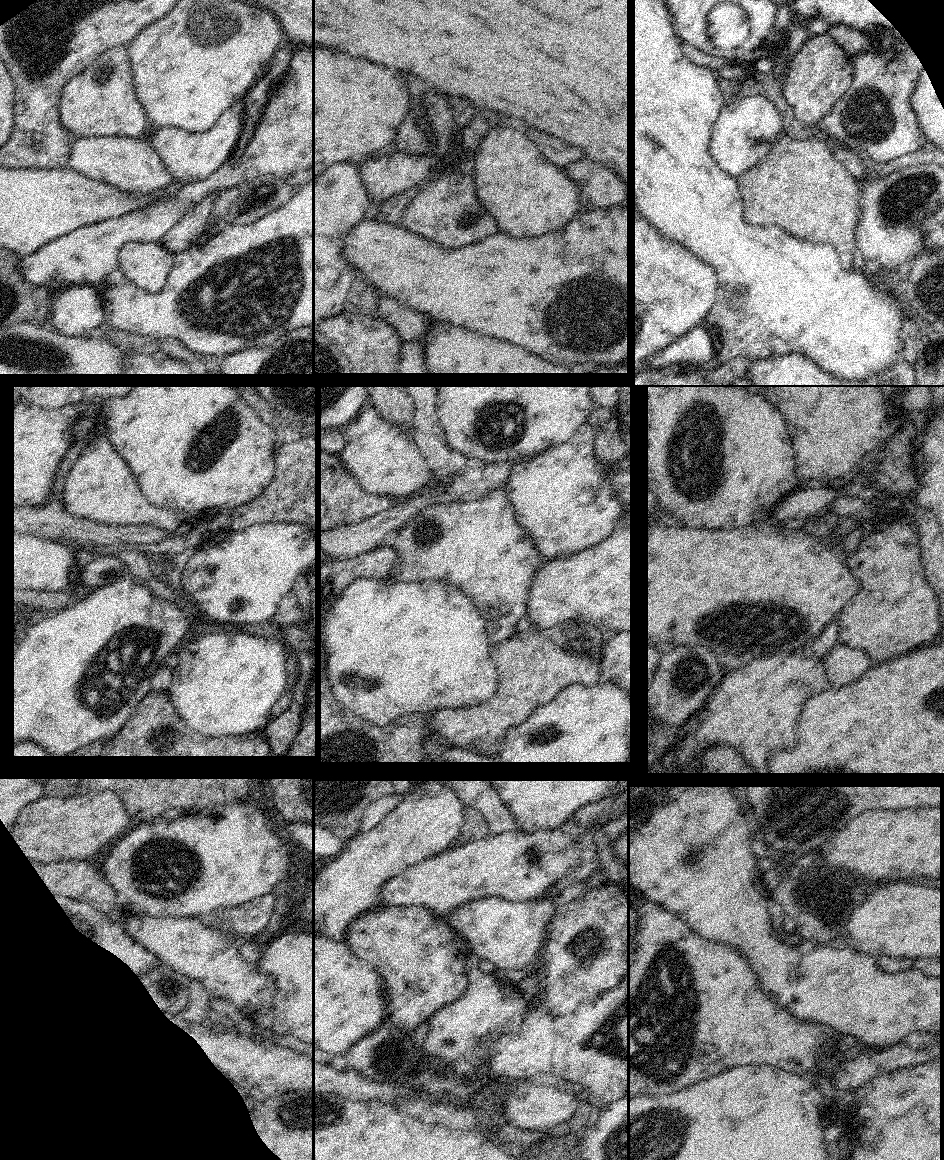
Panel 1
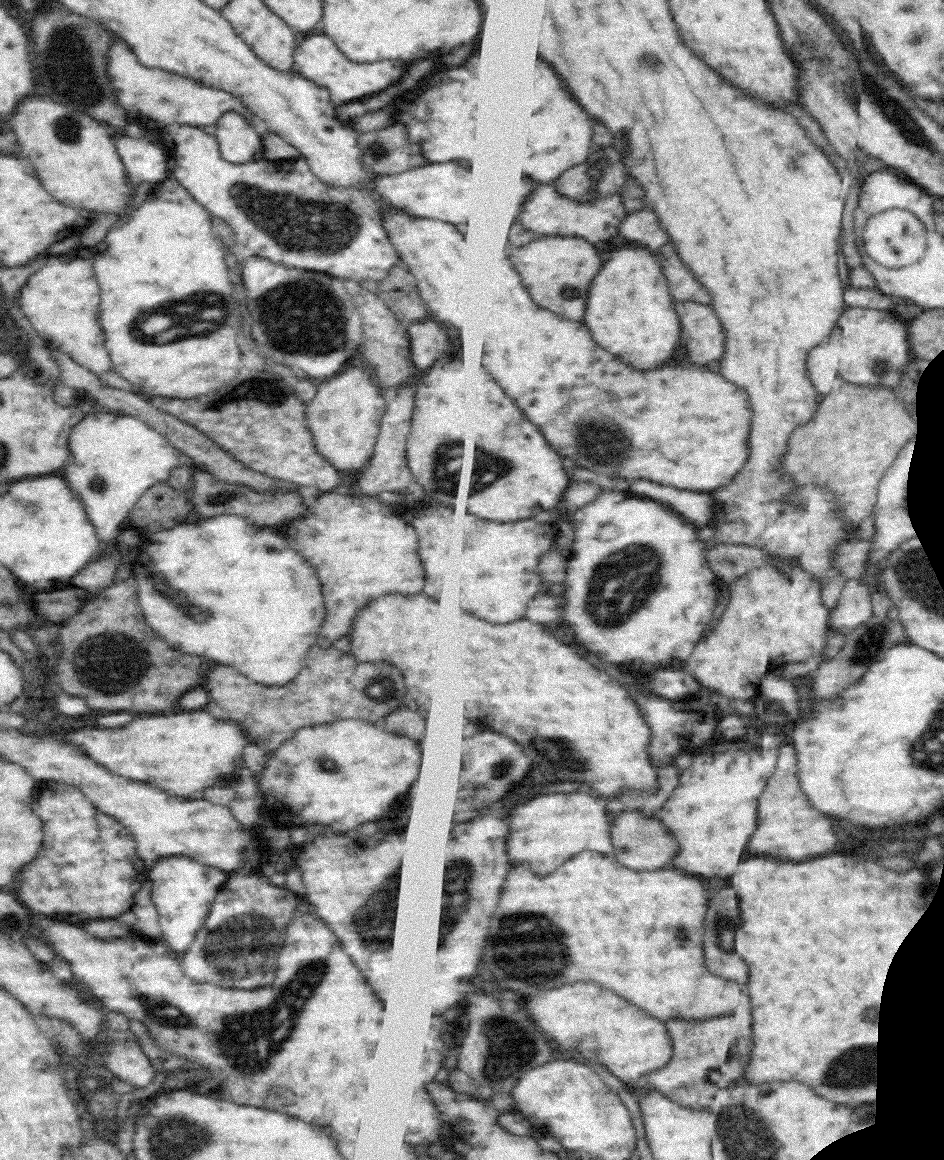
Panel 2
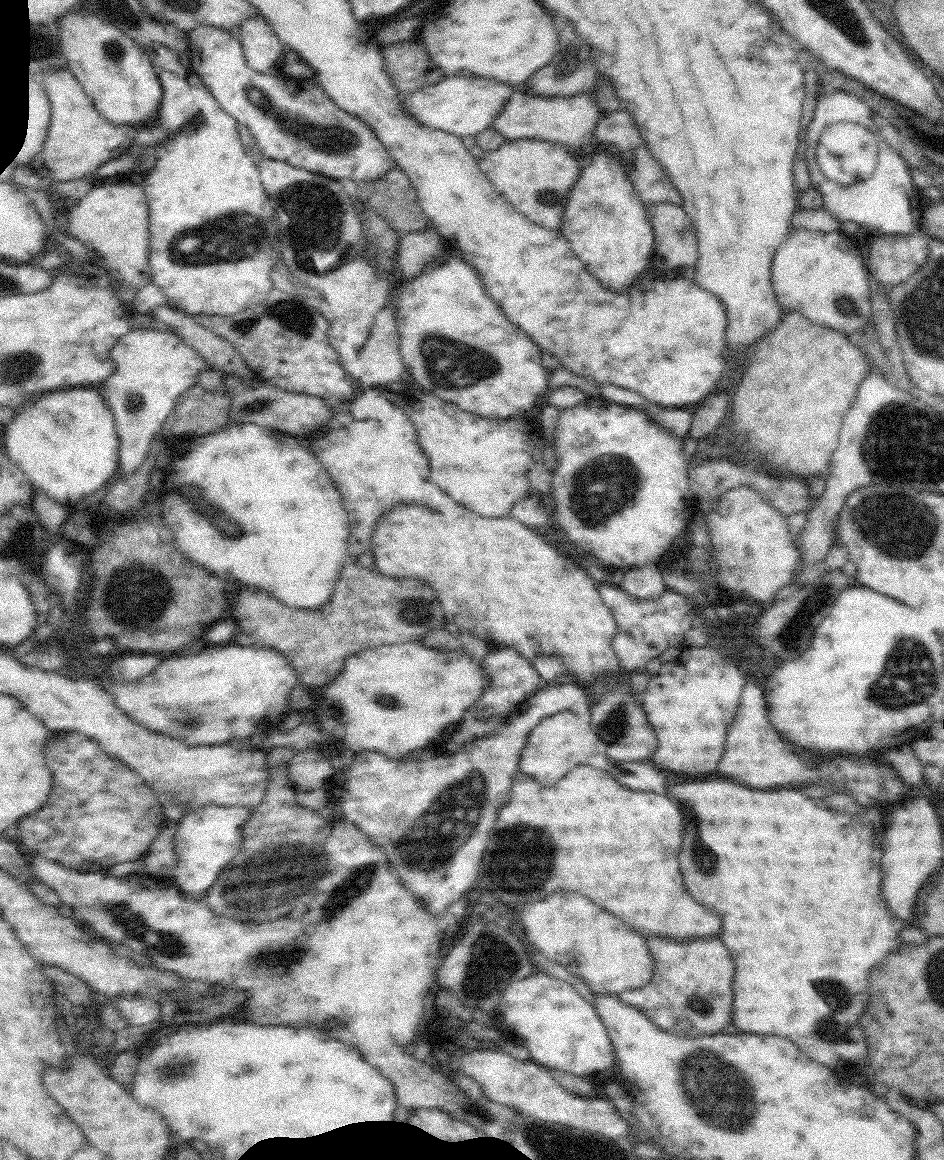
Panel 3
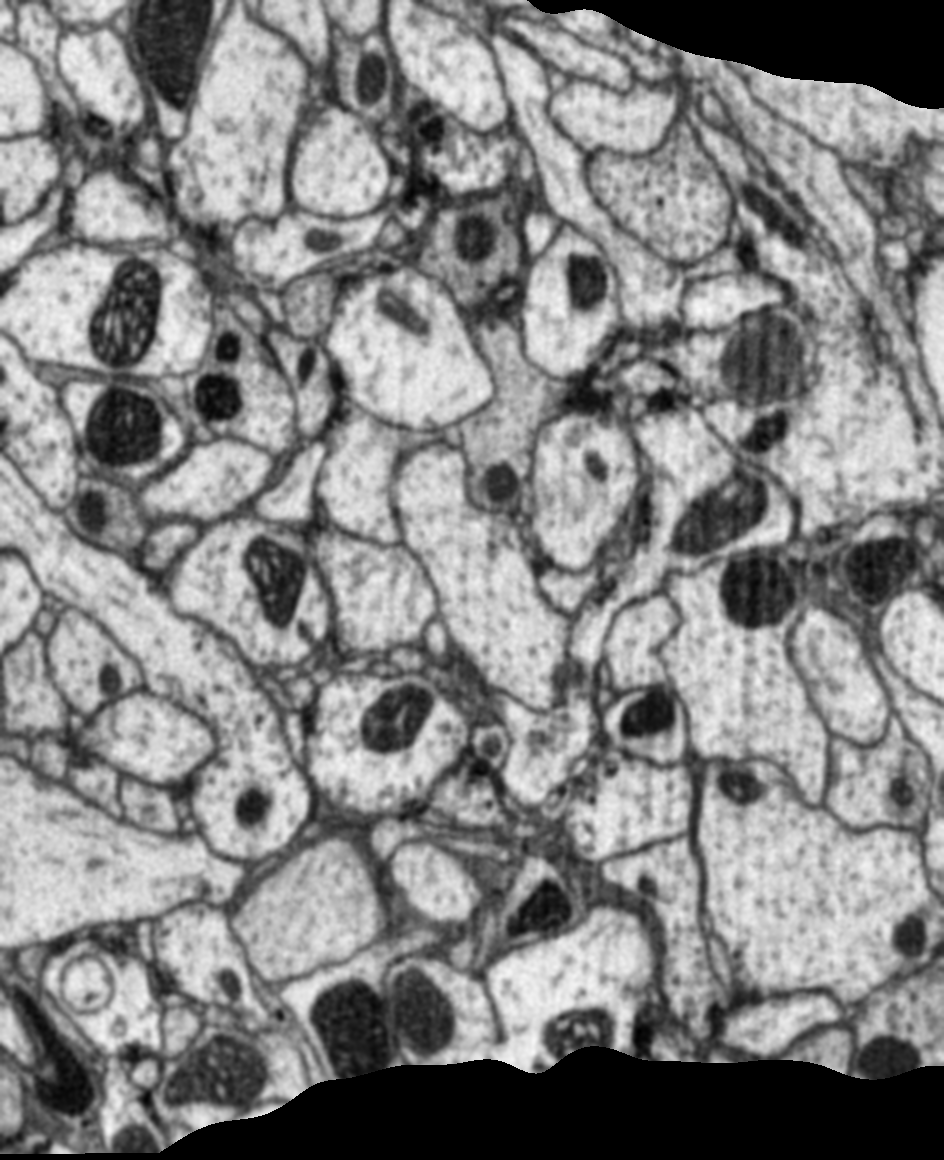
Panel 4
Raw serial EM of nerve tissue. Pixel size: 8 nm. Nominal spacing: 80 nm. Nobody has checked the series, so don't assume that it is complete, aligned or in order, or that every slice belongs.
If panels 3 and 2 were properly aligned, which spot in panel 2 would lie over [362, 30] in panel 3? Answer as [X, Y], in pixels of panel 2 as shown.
[347, 112]

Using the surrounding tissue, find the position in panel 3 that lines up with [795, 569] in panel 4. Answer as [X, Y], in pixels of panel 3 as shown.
[495, 893]

